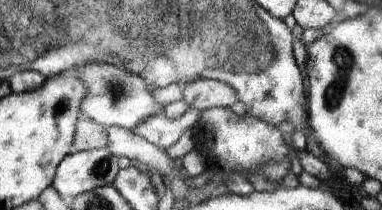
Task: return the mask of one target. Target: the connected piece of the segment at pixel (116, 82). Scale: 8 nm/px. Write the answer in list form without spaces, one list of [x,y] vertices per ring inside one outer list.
[[[91,63],[68,73],[80,77],[89,88],[89,96],[83,100],[81,105],[83,116],[100,123],[104,128],[116,125],[131,130],[143,118],[163,110],[163,107],[153,98],[152,93],[146,89],[143,78],[126,74],[120,67],[116,68],[108,63]]]

